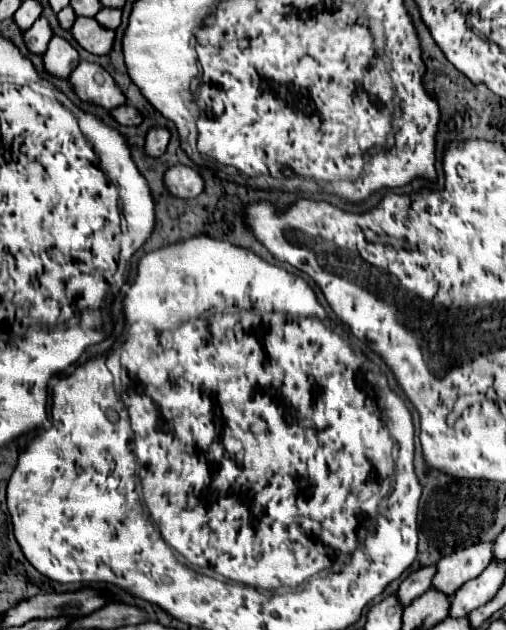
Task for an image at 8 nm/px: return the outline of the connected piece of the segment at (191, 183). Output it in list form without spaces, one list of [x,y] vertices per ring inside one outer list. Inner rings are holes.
[[[171,166],[163,174],[163,184],[171,196],[181,200],[195,198],[203,192],[201,174],[195,168],[187,168],[187,166]]]

